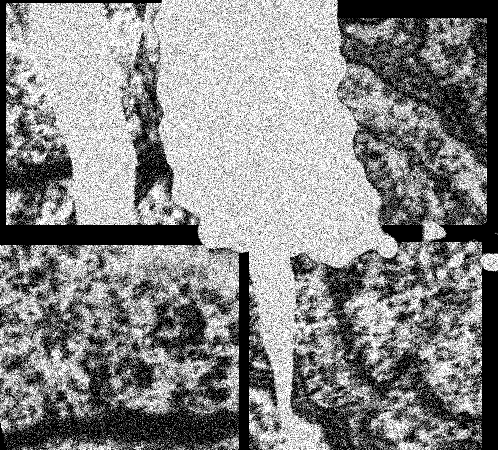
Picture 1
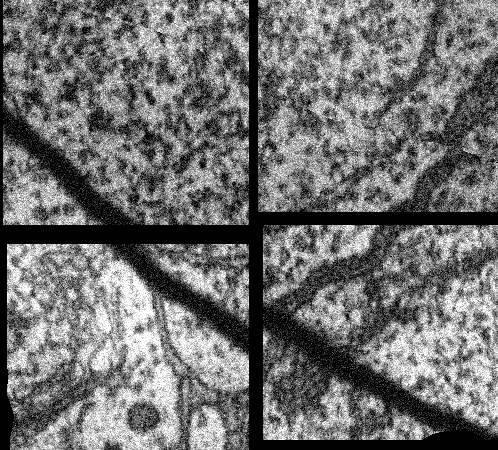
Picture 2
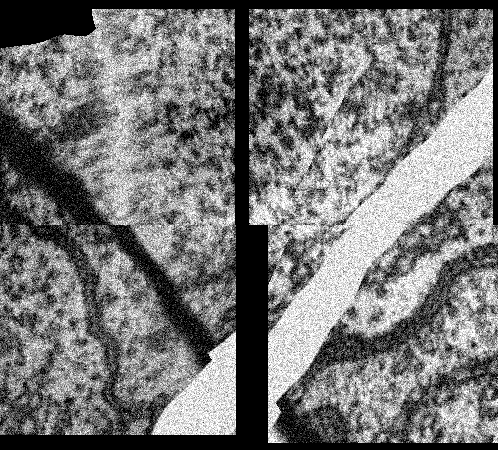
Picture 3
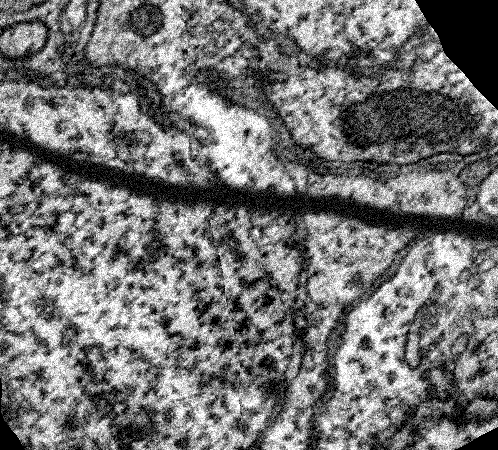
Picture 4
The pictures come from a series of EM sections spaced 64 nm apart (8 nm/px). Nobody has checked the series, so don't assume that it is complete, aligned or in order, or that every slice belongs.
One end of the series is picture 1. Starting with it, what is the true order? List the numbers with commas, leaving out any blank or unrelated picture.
1, 2, 4, 3

